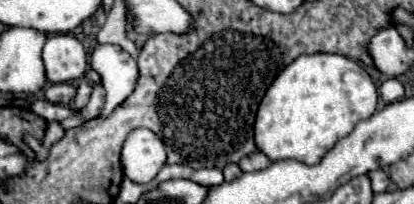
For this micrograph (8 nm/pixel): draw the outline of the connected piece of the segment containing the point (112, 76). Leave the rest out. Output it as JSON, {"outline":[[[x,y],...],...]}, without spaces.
{"outline":[[[97,45],[91,67],[103,77],[107,95],[101,117],[105,117],[133,93],[137,85],[137,61],[117,45]]]}

